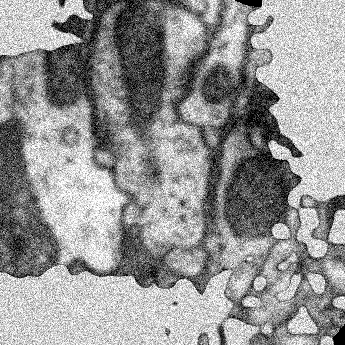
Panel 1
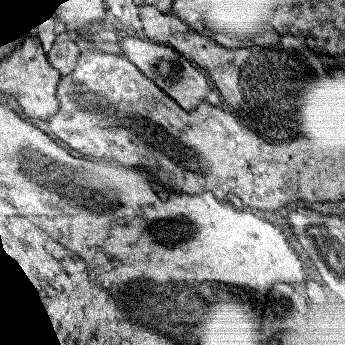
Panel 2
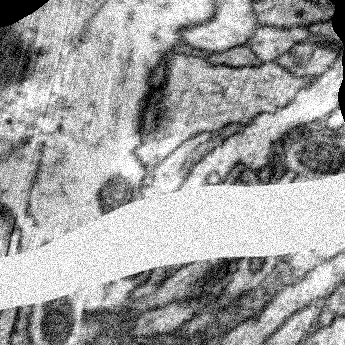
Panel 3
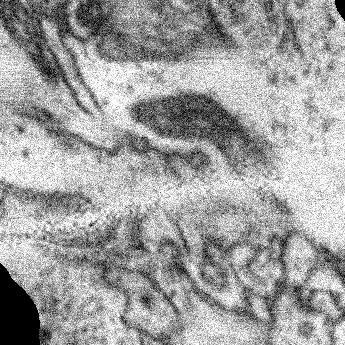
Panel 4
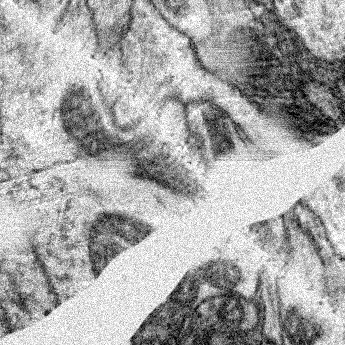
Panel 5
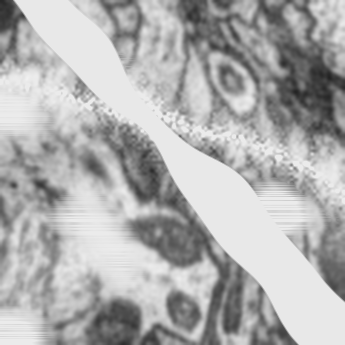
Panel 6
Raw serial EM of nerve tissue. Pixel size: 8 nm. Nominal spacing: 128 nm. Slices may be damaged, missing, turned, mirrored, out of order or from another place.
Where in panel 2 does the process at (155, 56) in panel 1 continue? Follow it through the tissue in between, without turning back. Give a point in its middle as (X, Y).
(111, 110)

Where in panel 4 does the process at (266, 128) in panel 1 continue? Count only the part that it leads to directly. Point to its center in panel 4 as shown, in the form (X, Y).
(149, 308)

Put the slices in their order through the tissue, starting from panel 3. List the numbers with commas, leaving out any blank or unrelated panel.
3, 6, 5, 4, 2, 1

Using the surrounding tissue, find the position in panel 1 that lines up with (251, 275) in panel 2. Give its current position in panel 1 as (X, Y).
(87, 262)

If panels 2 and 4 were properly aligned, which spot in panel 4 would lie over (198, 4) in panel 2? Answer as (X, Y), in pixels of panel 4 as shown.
(173, 326)

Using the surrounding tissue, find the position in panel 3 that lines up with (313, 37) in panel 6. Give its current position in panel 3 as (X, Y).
(332, 310)

